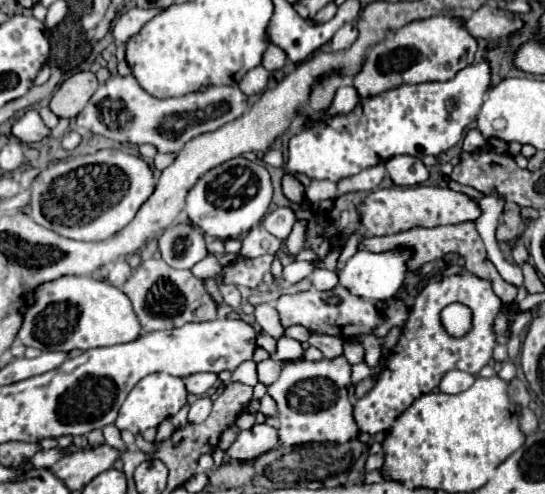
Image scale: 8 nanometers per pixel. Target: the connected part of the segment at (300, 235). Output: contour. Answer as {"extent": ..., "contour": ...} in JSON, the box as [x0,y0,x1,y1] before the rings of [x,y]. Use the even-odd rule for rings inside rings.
{"extent":[286,222,306,258],"contour":[[[296,222],[292,234],[286,238],[288,252],[294,254],[296,258],[300,258],[302,250],[304,250],[304,232],[306,232],[306,222]]]}

